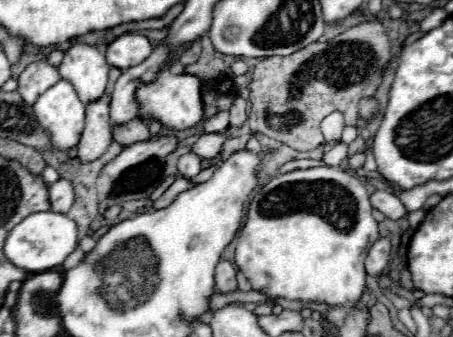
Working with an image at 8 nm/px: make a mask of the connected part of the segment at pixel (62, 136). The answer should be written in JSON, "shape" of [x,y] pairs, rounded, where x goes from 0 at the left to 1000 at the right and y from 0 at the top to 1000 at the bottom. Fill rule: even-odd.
{"shape":[[[132,234],[102,276],[93,276],[84,288],[84,300],[75,306],[75,341],[88,365],[88,377],[110,395],[110,412],[115,412],[119,436],[128,436],[137,448],[150,448],[150,442],[172,430],[181,383],[185,383],[185,306],[172,294],[159,246],[150,246],[146,234]]]}

